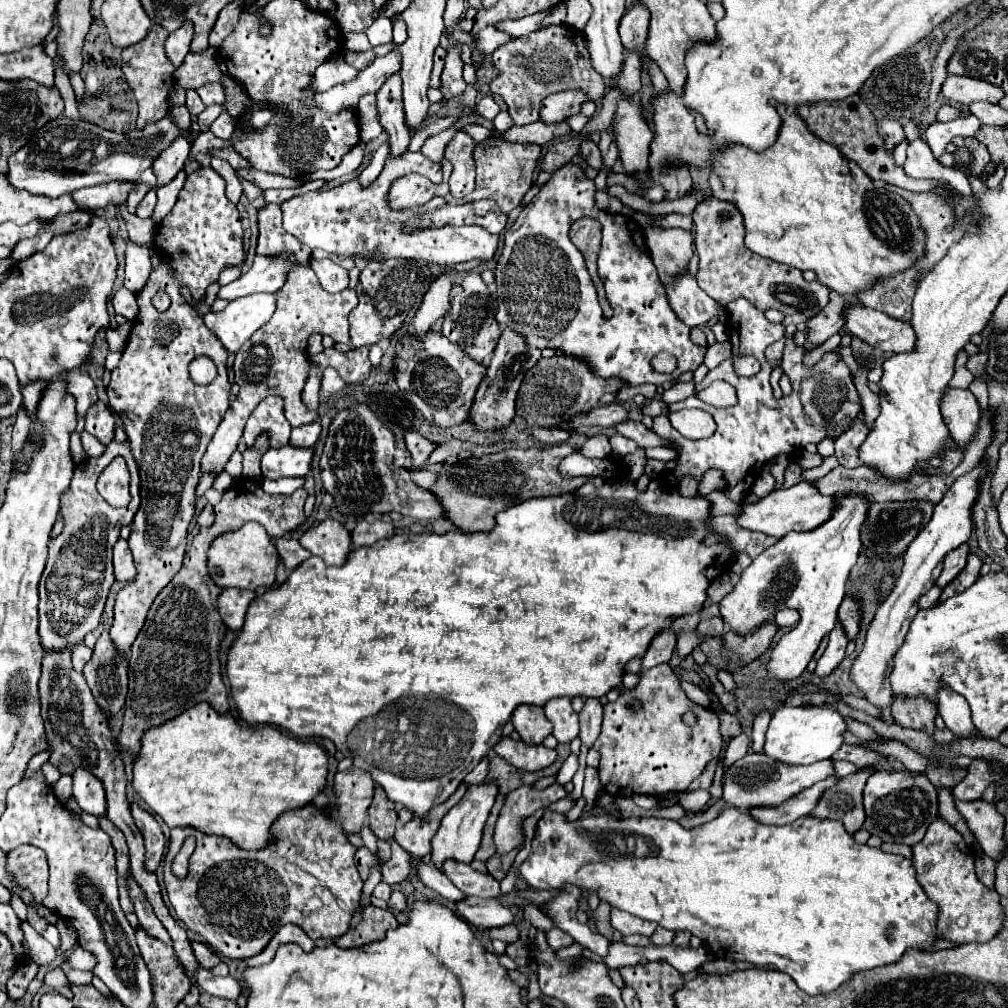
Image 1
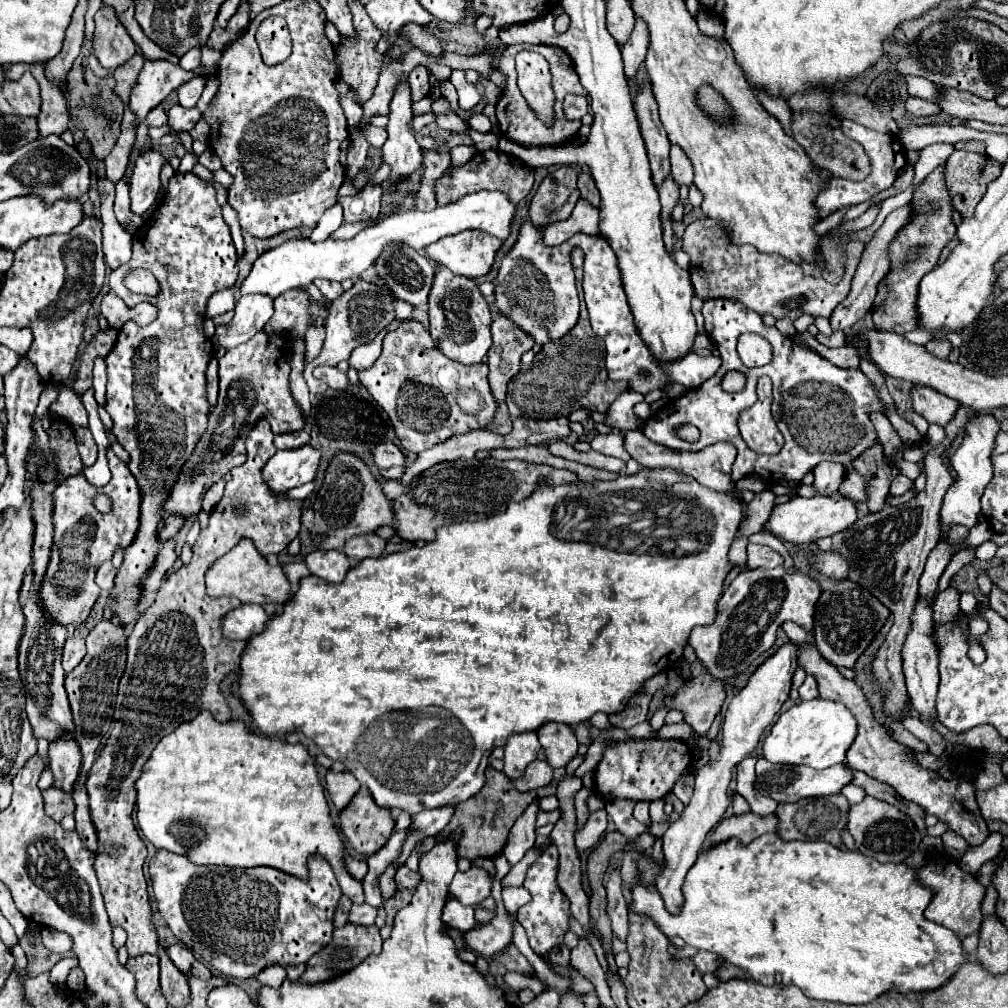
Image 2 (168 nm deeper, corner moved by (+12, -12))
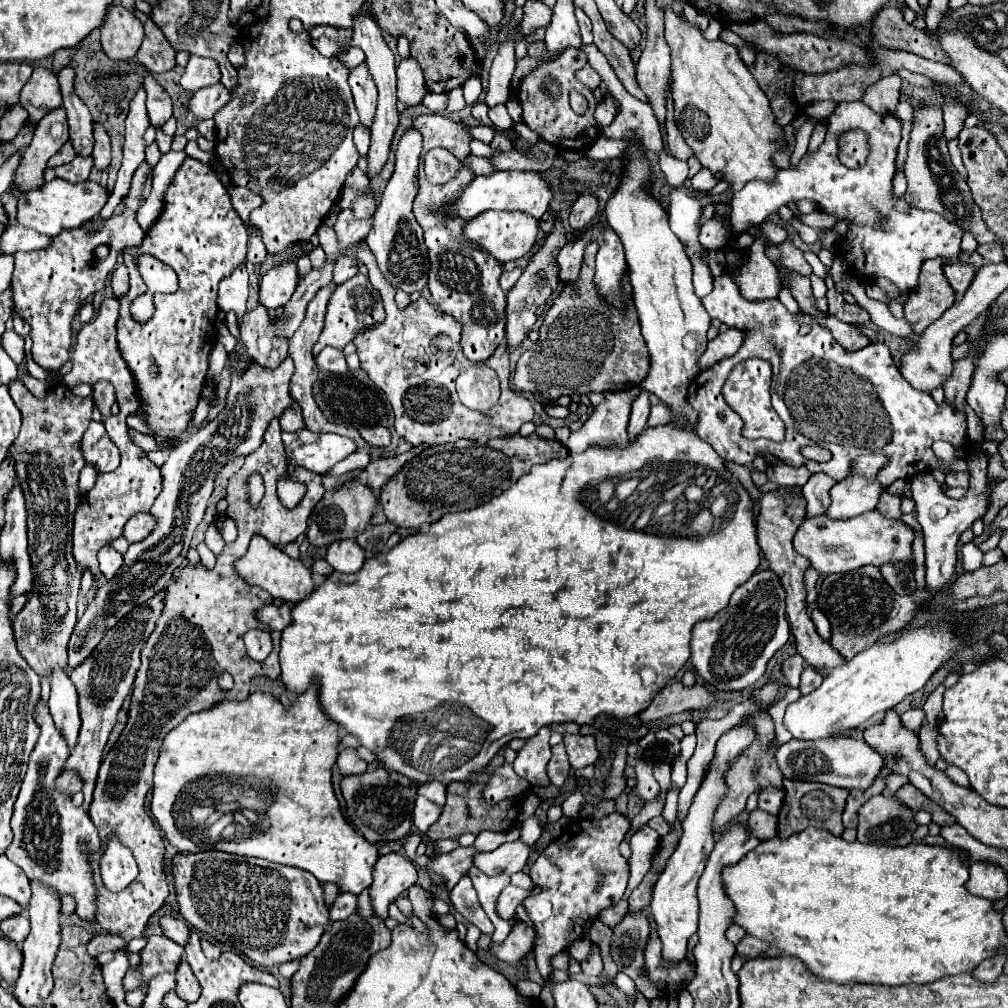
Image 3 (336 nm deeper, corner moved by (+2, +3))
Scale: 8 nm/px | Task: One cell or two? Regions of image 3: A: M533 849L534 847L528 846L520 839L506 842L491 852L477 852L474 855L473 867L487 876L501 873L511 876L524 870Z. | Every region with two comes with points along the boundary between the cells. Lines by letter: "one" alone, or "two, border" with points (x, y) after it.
A: one

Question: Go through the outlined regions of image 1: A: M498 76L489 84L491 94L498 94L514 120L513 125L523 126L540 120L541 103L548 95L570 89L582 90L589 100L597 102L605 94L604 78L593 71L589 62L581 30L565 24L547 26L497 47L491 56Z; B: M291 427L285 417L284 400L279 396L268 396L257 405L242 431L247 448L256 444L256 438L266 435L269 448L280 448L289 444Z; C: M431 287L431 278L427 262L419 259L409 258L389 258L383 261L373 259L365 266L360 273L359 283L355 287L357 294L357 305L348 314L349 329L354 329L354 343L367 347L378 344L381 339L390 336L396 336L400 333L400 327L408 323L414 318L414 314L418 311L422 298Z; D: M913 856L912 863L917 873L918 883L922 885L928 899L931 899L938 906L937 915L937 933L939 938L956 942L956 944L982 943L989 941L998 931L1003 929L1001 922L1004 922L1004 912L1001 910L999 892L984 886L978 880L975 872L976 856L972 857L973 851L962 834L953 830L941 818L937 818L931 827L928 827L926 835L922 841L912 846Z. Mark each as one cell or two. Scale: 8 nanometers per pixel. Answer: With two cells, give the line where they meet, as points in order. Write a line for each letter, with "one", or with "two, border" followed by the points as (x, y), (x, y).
A: one
B: one
C: one
D: one

